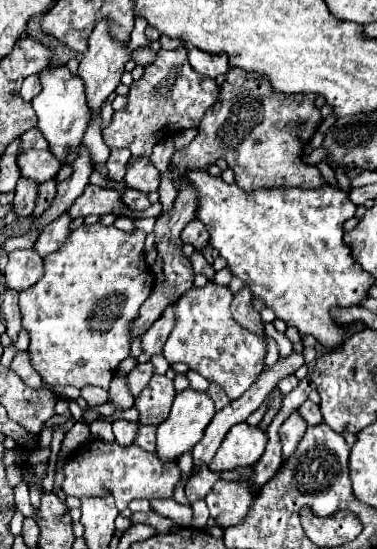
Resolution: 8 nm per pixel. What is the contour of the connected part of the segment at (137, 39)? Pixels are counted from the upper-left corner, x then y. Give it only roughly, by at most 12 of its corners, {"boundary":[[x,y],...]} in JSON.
{"boundary":[[147,22],[136,23],[128,44],[128,51],[149,46],[150,41],[145,35]]}

